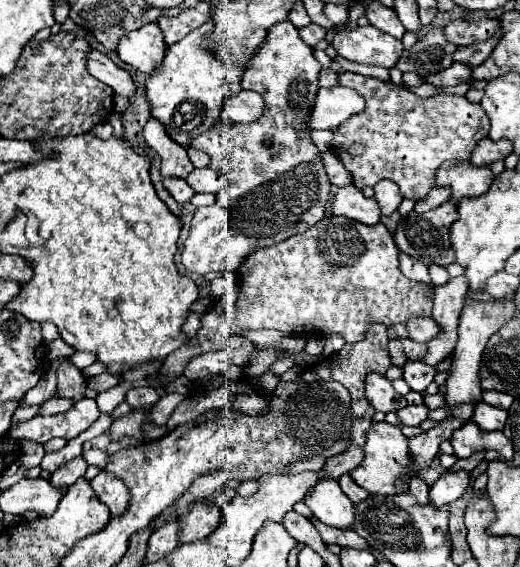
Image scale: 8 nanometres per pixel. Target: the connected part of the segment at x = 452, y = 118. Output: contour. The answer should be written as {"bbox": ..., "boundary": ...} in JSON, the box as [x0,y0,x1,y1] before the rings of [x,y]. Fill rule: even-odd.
{"bbox":[333,71,489,201],"boundary":[[[349,71],[339,75],[339,83],[355,87],[367,101],[363,113],[335,129],[333,139],[333,151],[351,171],[357,189],[391,179],[399,185],[403,197],[419,201],[433,189],[433,177],[445,161],[469,161],[475,145],[489,133],[485,111],[479,103],[469,103],[465,97],[435,95],[423,99],[405,87]]]}

